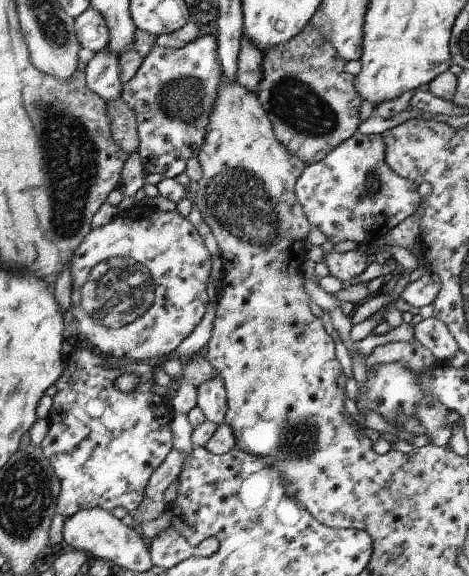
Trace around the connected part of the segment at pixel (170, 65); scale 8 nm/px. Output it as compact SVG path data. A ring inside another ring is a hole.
M199 36L182 48L162 47L158 44L143 60L142 66L136 71L134 78L123 85L121 98L126 106L134 111L137 118L139 147L143 168L150 173L162 174L166 179L173 179L185 172L190 158L200 153L205 144L206 132L210 123L210 114L213 114L214 102L217 102L218 84L220 84L220 64L216 40L208 40L208 36Z

